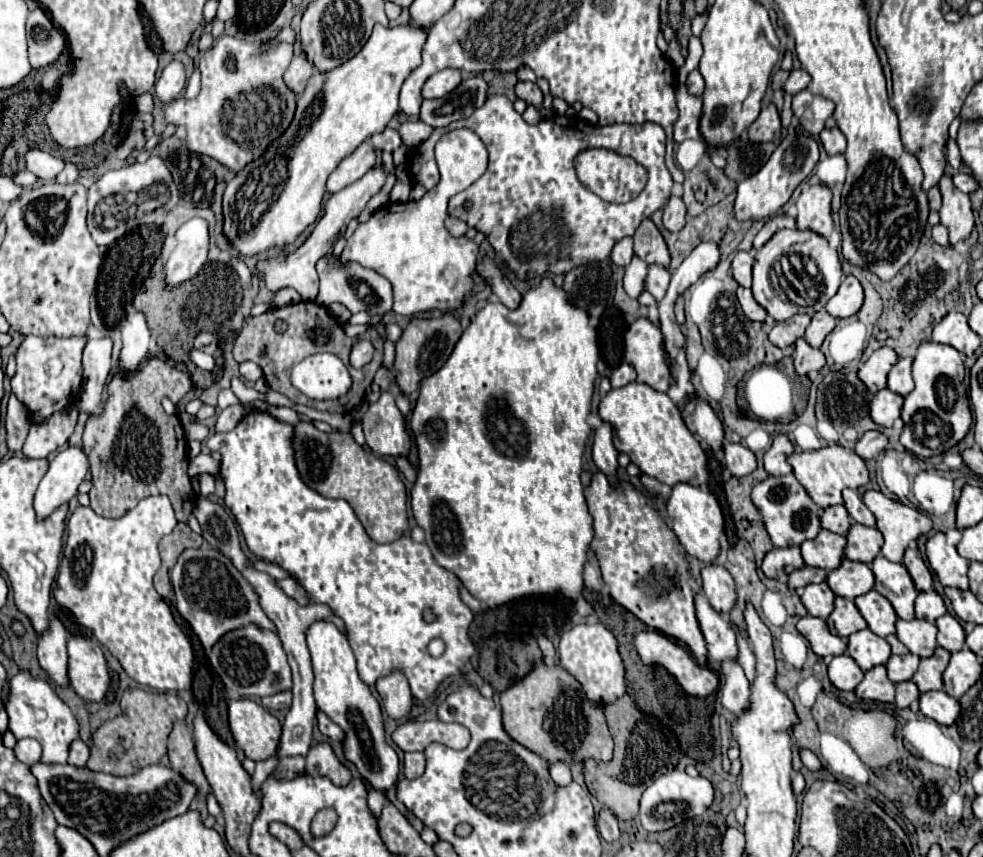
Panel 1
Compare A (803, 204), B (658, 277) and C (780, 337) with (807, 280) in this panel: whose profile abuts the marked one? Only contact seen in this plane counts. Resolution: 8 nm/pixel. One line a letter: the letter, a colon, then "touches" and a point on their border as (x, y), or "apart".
A: touches (813, 231)
B: apart
C: touches (793, 315)

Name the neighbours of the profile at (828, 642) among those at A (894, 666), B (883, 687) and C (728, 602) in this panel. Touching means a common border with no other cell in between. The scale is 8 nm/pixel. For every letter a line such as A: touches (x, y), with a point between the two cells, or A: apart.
A: apart
B: apart
C: apart

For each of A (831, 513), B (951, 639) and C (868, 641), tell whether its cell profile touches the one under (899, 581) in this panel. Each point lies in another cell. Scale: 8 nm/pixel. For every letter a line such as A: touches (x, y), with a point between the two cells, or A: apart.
A: apart
B: apart
C: apart

